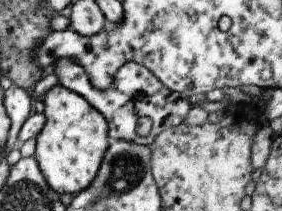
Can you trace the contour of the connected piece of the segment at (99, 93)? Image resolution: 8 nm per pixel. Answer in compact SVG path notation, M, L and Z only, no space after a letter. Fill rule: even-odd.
M69 59L57 60L49 71L58 76L61 87L80 95L104 117L107 124L107 135L111 141L122 139L126 142L150 146L150 143L164 129L181 124L192 107L192 101L163 87L162 83L148 69L144 68L144 65L135 62L125 62L114 73L112 82L109 87L106 87L106 90L98 90L93 87L86 71L78 63ZM142 117L146 117L152 122L148 135L144 135L144 137L140 137L136 133L138 119L142 119Z

